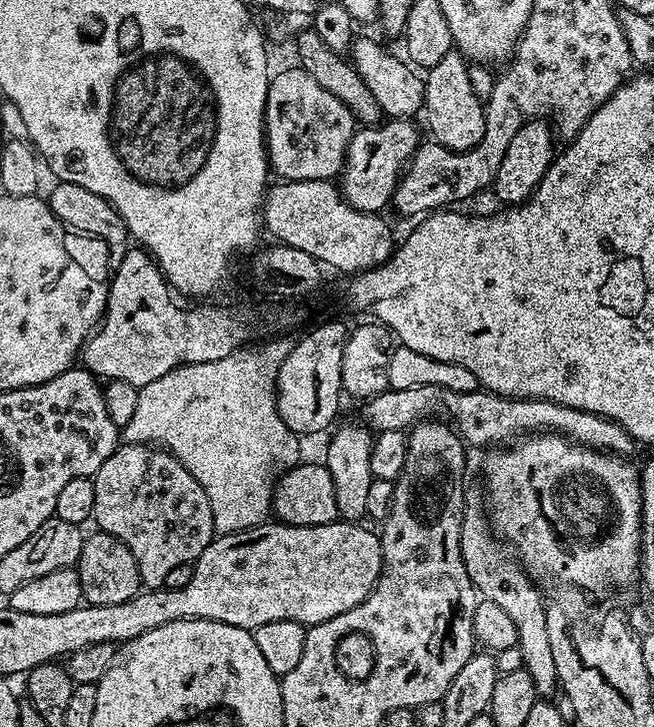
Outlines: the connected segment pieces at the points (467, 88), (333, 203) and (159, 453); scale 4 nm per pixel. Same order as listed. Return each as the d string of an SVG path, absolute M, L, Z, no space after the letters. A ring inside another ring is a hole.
M453 50L438 62L438 66L427 69L424 82L423 115L428 115L428 128L432 131L431 139L446 146L451 152L465 152L477 148L484 138L486 130L486 107L482 96L476 93L472 85L472 76L468 73L469 61Z
M289 180L276 182L264 193L262 224L279 243L306 250L321 265L355 274L385 264L394 251L392 232L383 215L359 212L344 201L332 180Z
M121 443L106 462L91 477L94 486L94 510L92 520L101 532L118 538L126 546L130 546L130 554L134 554L134 562L138 562L138 574L144 588L162 588L166 578L177 566L193 565L196 559L206 550L216 527L210 514L210 502L206 498L206 490L198 486L198 478L178 462L171 452L151 444Z

